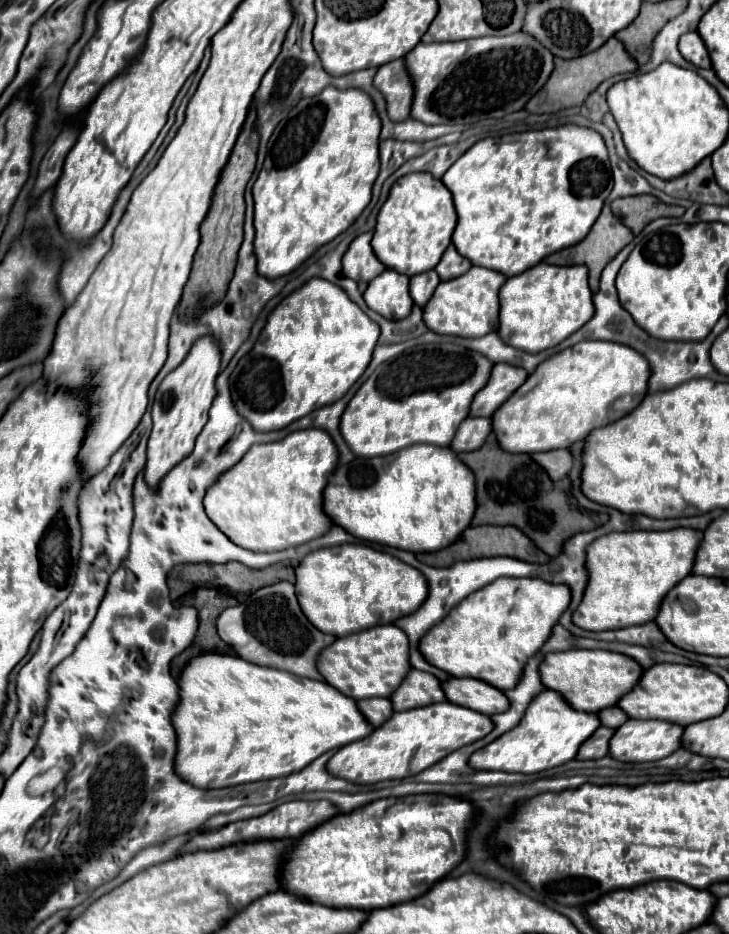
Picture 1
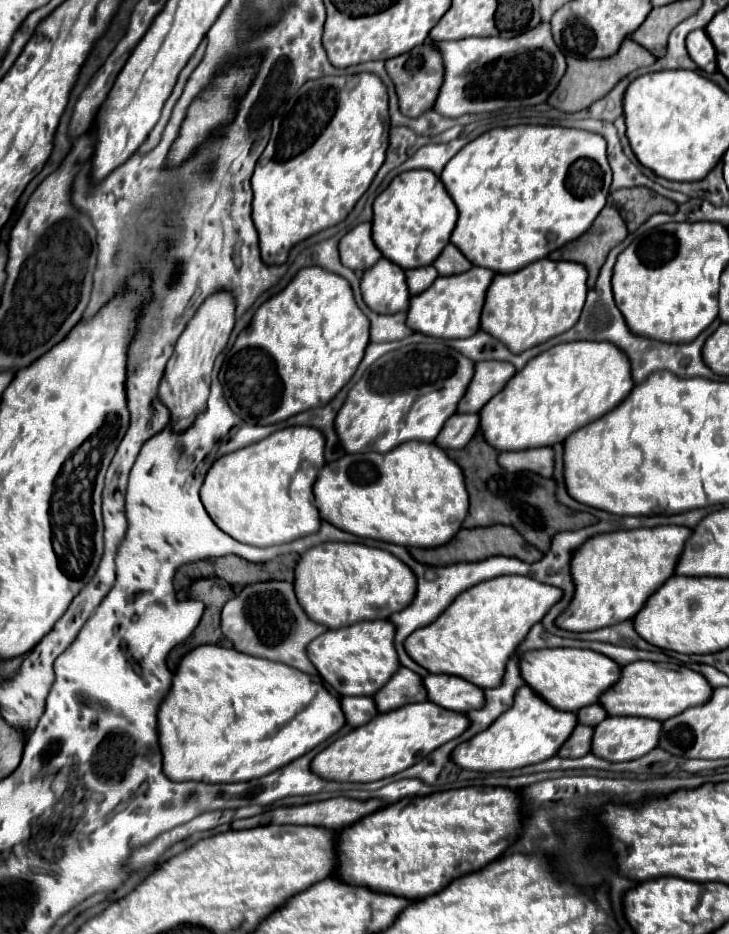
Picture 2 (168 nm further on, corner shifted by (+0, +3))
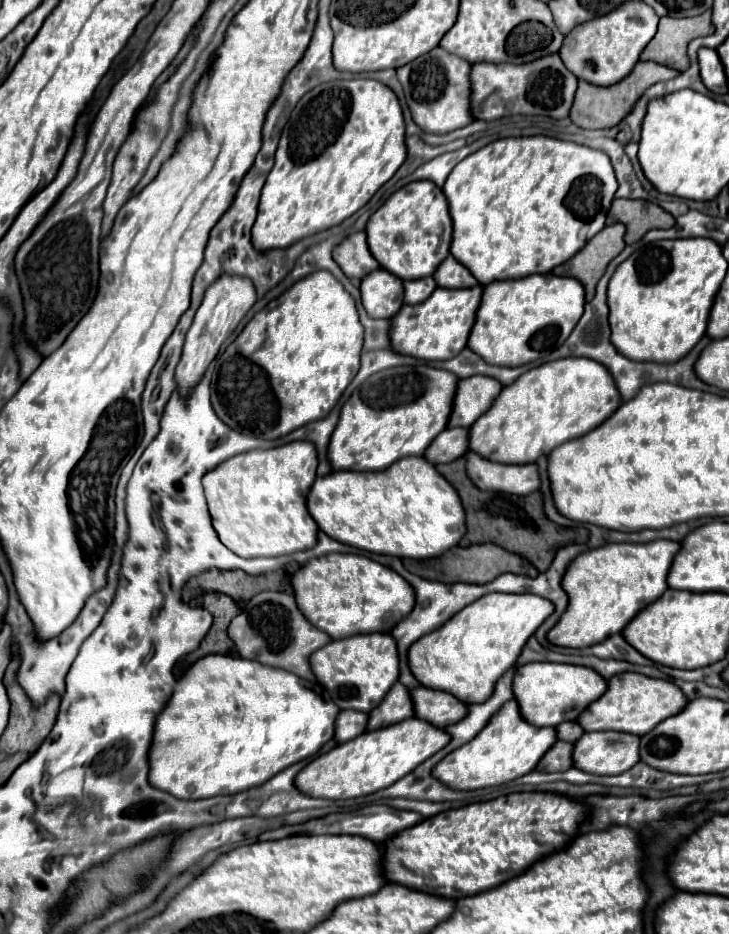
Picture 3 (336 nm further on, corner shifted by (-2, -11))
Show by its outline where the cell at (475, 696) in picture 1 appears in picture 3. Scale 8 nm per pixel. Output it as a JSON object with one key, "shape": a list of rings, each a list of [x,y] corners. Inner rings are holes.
{"shape":[[[416,687],[410,693],[414,699],[414,715],[432,723],[434,727],[446,729],[448,725],[454,725],[466,717],[468,707],[446,691]]]}

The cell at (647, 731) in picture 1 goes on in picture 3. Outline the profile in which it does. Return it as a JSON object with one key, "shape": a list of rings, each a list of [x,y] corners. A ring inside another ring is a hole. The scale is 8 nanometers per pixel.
{"shape":[[[618,731],[584,733],[574,743],[574,767],[594,775],[620,775],[640,761],[640,737]]]}

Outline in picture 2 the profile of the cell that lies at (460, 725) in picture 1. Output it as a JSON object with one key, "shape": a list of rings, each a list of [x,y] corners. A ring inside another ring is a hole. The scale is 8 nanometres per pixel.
{"shape":[[[430,701],[404,705],[388,713],[378,713],[368,725],[356,727],[332,741],[312,759],[312,771],[326,781],[378,781],[412,767],[418,757],[426,757],[430,751],[458,737],[468,725],[470,721],[464,713],[442,709]]]}

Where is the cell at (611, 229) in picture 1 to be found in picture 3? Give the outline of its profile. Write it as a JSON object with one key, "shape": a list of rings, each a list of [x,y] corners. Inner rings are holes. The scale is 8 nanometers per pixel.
{"shape":[[[622,223],[604,227],[594,239],[590,239],[590,243],[586,243],[582,251],[578,251],[572,259],[556,267],[554,273],[578,279],[584,285],[586,301],[590,303],[590,299],[594,297],[596,283],[604,275],[608,263],[626,247],[624,229],[626,227]]]}

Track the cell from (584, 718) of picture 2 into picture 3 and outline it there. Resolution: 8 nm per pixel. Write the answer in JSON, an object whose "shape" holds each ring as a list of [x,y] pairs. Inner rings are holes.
{"shape":[[[574,721],[574,723],[562,723],[560,727],[556,727],[556,731],[558,731],[558,737],[560,739],[564,739],[564,741],[576,741],[582,733],[584,733],[584,729]]]}

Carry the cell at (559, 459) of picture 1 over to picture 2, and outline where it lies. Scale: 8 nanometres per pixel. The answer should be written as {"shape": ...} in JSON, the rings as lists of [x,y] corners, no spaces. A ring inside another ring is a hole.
{"shape":[[[526,449],[522,453],[500,453],[498,463],[508,473],[532,471],[542,477],[552,477],[554,451],[552,449]]]}

